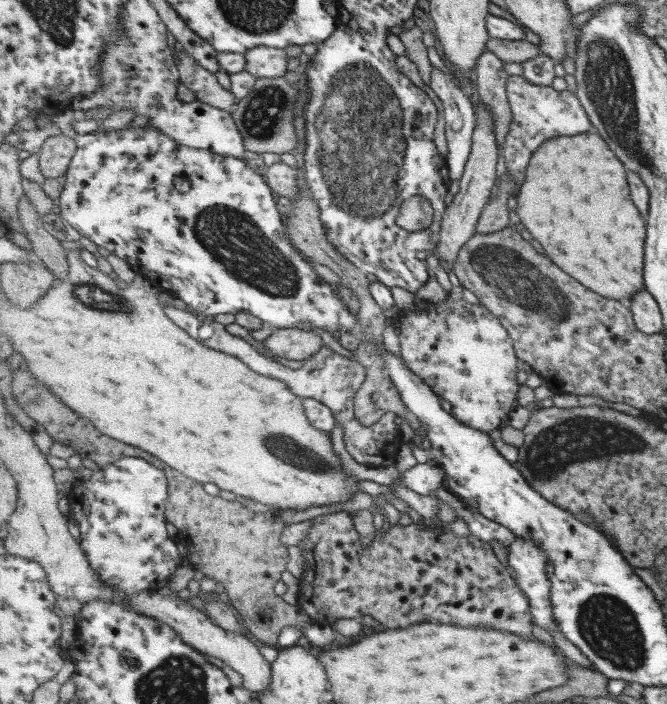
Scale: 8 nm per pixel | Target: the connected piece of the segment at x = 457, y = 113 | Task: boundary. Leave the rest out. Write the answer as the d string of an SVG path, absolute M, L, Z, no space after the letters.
M433 66L433 74L431 74L431 88L436 96L441 100L444 108L444 120L446 122L445 135L448 146L448 153L445 158L449 166L449 175L451 182L460 183L464 176L465 164L469 160L472 153L473 131L476 127L476 115L473 110L471 100L461 92L461 88L451 80L451 76L447 76L445 72L441 72L439 68Z

